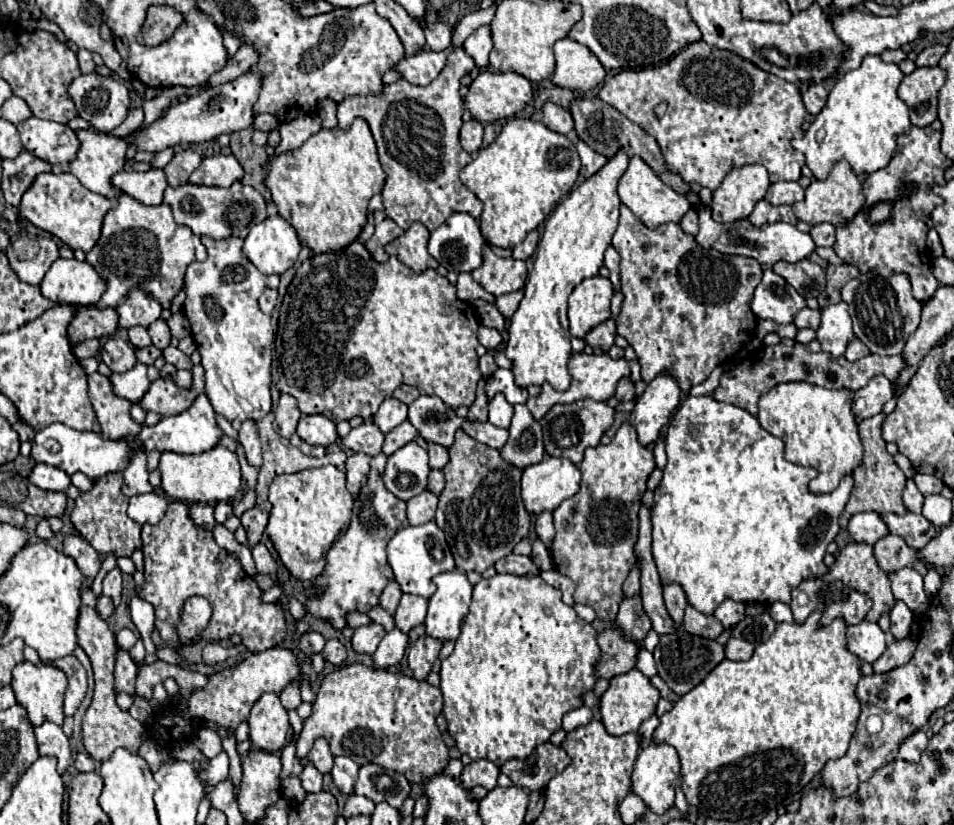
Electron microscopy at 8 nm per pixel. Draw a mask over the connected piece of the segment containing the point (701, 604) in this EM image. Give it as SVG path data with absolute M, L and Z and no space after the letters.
M687 396L681 406L677 408L675 416L669 422L669 430L667 430L667 466L663 470L663 480L659 490L655 490L655 506L653 506L653 558L659 570L659 576L663 580L663 584L669 582L679 582L687 594L687 600L693 608L697 608L703 614L713 614L715 608L725 600L737 600L737 602L791 602L791 590L797 588L803 580L807 578L817 578L821 574L827 572L827 566L823 564L823 556L825 556L825 548L827 544L837 536L839 532L839 518L845 510L845 504L851 496L851 490L855 488L853 484L853 476L847 474L841 484L829 492L829 494L813 494L809 490L809 480L813 480L817 476L815 470L803 470L803 466L797 466L789 460L785 460L785 448L783 448L783 440L769 434L765 428L761 428L759 420L755 416L751 416L749 412L745 412L743 408L725 404L725 402L717 402L711 396Z

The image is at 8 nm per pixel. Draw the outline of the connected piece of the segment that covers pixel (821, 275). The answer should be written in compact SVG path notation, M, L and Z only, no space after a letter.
M807 260L801 262L777 262L773 270L783 276L801 296L819 296L819 292L825 288L825 272L819 264Z

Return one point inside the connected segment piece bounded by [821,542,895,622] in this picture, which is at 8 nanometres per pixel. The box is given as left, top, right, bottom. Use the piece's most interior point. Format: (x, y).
(856, 567)

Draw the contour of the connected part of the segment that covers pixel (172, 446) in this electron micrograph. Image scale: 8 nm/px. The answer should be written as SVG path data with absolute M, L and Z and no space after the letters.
M199 394L193 402L193 406L177 416L167 416L167 418L161 418L155 426L147 426L143 424L139 436L135 438L135 444L133 444L133 450L135 446L143 446L147 452L151 450L159 450L159 452L179 452L179 454L199 454L199 452L205 452L209 448L213 448L219 438L221 438L221 430L215 422L215 410L213 406L209 404L209 398L205 394Z

